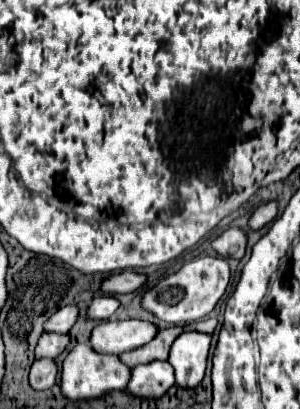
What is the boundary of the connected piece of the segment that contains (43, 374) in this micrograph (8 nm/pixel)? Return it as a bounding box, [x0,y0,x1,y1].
[29,358,57,390]

